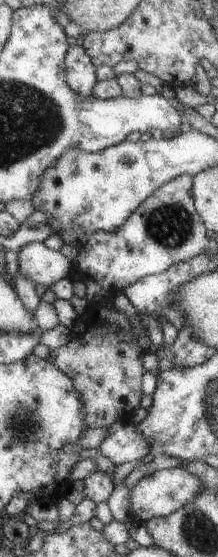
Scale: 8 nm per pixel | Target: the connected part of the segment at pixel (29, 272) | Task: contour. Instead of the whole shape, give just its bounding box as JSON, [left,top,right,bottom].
[18,243,71,287]

